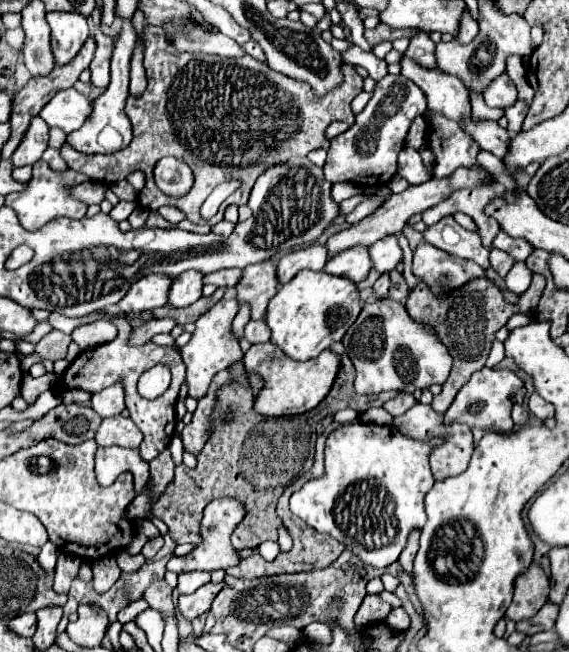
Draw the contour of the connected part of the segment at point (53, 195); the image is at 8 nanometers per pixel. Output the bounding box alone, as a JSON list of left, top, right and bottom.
[5,159,89,231]

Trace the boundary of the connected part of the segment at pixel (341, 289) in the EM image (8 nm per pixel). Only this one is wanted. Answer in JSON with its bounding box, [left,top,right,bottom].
[265,269,361,361]

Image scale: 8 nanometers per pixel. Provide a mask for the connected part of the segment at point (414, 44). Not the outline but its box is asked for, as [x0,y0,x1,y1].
[405,33,437,69]

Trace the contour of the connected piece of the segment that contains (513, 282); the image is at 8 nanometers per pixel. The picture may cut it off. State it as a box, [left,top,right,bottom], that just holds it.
[505,263,533,295]

